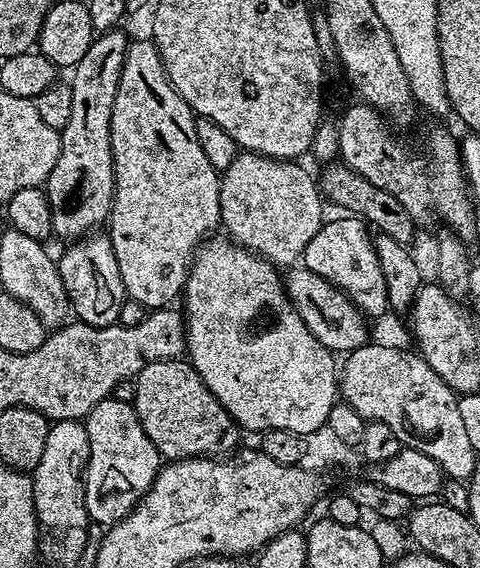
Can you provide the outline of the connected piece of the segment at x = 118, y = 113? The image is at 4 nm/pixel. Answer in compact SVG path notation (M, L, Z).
M132 41L128 45L125 64L121 68L121 84L117 84L117 100L113 100L111 155L115 169L115 195L111 205L109 233L128 299L150 312L170 307L174 303L171 301L174 298L176 301L182 295L195 251L220 229L221 174L213 168L213 164L209 164L197 140L195 111L172 88L154 41L146 41Z

